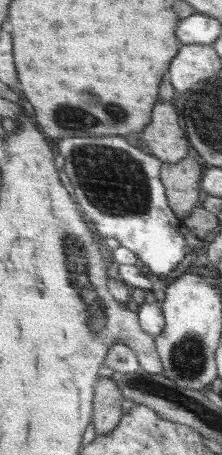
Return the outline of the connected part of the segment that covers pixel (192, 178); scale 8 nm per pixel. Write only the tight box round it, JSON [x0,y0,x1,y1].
[160,156,204,219]

